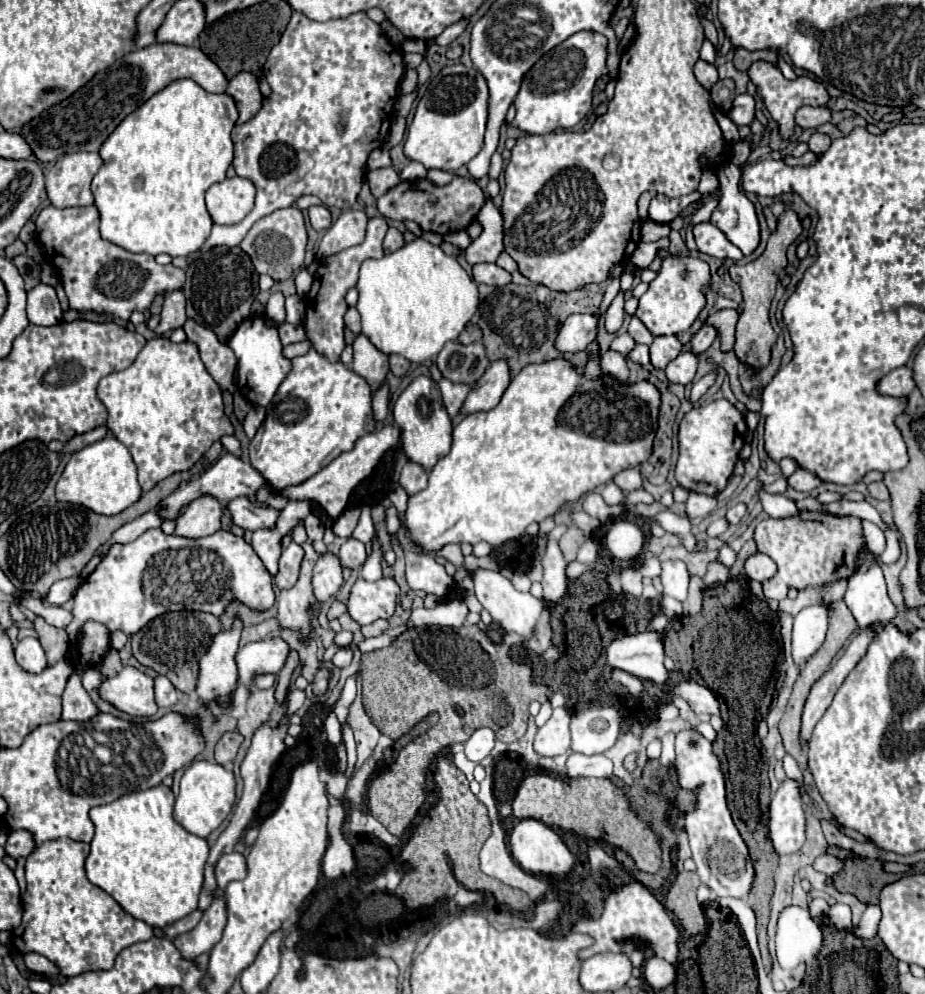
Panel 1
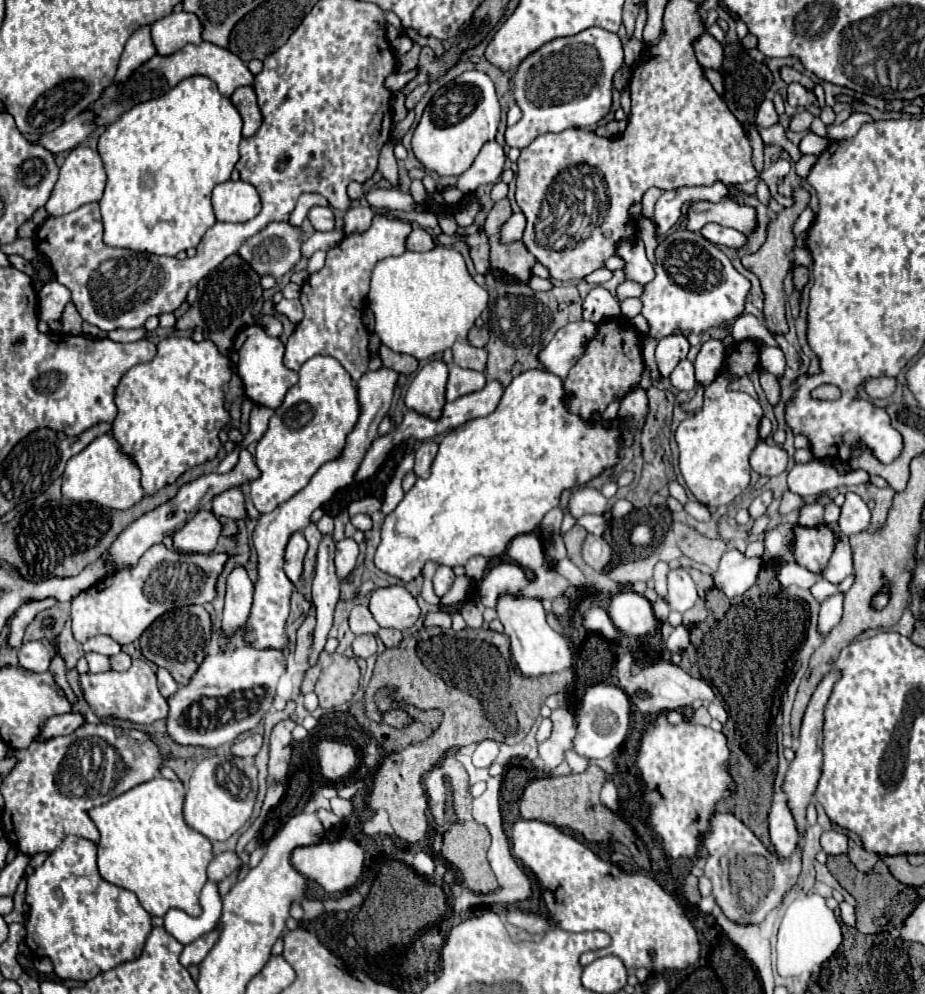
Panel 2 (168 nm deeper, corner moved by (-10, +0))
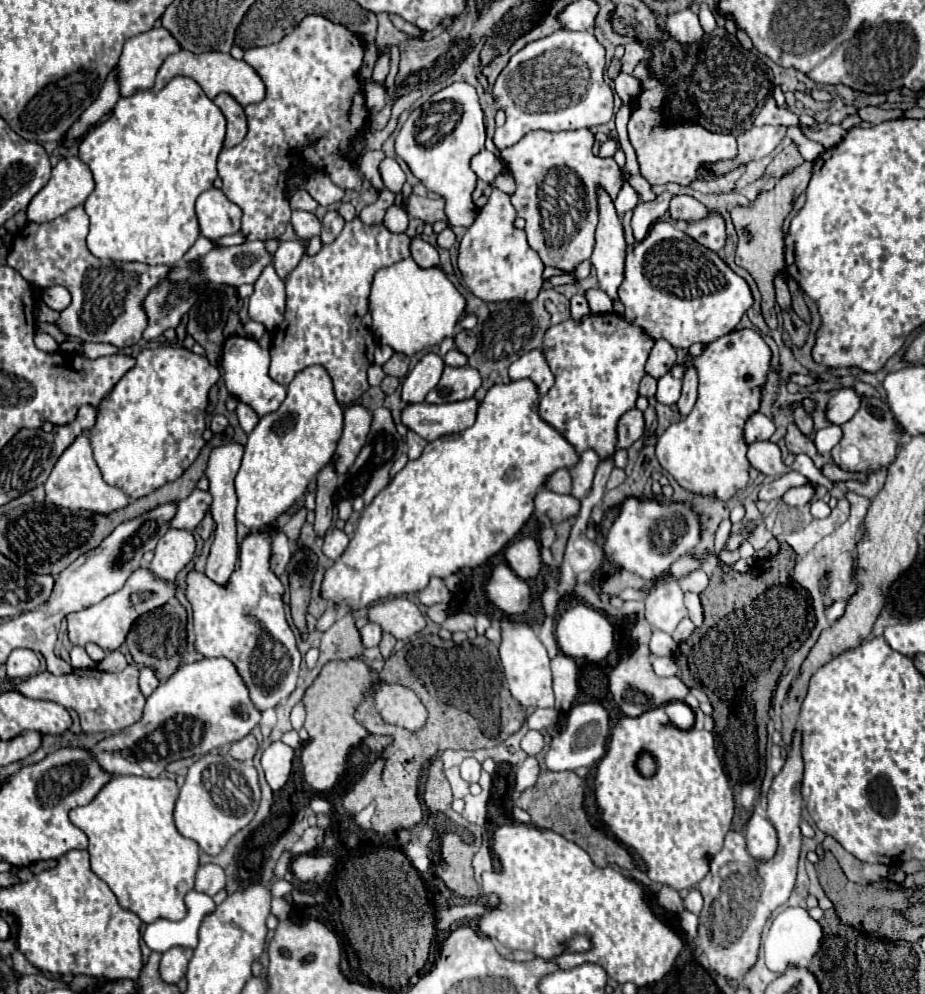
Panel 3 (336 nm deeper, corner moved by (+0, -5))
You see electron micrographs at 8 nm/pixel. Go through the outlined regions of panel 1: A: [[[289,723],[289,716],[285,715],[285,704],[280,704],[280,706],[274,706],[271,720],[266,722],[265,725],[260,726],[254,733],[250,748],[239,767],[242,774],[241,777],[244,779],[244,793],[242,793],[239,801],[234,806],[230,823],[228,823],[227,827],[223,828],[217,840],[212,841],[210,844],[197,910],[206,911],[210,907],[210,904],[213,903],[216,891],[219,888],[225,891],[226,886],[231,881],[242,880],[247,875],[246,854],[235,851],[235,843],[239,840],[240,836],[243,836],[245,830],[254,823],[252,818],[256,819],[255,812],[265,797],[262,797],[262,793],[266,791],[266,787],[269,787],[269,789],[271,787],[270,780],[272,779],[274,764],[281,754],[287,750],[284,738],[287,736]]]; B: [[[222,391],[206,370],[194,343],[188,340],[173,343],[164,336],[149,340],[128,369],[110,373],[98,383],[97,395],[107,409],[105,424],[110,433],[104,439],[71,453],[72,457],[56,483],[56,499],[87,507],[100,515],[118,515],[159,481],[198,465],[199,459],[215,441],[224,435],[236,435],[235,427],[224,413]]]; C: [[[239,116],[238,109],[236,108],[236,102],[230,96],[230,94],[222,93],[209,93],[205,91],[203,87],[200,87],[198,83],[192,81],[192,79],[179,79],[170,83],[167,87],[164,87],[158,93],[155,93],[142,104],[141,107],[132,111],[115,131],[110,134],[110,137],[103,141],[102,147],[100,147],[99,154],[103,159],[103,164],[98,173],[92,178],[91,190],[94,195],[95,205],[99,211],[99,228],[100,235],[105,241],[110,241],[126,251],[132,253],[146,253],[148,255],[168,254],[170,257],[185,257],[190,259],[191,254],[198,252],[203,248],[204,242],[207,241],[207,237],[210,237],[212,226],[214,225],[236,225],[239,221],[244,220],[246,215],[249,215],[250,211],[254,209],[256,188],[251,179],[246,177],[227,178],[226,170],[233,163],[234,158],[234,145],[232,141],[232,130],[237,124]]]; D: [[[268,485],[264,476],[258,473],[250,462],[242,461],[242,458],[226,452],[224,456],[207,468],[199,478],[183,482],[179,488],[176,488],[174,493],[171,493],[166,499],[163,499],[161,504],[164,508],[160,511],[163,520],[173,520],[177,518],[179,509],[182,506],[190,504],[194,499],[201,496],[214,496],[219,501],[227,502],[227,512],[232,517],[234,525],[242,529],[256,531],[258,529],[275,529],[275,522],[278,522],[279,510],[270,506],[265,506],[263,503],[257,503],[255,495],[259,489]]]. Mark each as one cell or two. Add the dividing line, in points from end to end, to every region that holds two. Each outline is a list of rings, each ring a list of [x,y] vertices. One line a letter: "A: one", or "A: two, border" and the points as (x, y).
A: two, border (233, 850), (222, 854), (214, 864), (214, 875), (218, 888)
B: two, border (110, 433), (129, 451), (136, 467), (138, 484), (143, 491)
C: two, border (227, 178), (214, 182), (205, 191), (205, 206), (211, 220), (215, 224)
D: two, border (255, 501), (245, 496), (236, 496), (227, 502)

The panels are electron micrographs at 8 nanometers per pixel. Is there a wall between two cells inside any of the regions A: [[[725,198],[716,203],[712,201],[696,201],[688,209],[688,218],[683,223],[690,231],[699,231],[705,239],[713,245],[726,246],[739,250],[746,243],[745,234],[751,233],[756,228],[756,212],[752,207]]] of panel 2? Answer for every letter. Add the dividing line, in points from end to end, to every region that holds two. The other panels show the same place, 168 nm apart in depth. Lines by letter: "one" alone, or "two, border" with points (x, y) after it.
A: two, border (699, 232), (708, 222), (717, 222), (724, 226), (736, 228), (744, 234)

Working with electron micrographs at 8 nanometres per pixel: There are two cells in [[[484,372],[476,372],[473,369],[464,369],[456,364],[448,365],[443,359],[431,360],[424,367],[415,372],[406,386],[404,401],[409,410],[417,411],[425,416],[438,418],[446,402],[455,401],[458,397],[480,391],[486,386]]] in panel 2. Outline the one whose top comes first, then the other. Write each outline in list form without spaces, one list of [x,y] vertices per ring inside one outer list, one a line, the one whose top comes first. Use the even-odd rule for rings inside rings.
[[[435,359],[415,372],[408,381],[403,399],[409,410],[428,417],[440,417],[446,403],[449,366],[443,359]]]
[[[456,364],[449,366],[449,377],[446,385],[446,402],[455,401],[458,397],[480,391],[486,386],[484,372],[476,372],[473,369],[464,369]]]

